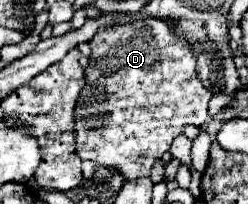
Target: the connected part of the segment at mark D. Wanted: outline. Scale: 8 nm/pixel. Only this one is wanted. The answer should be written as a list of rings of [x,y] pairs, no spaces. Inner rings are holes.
[[[139,17],[131,23],[125,23],[125,21],[115,21],[115,25],[107,25],[103,29],[99,29],[99,33],[95,35],[95,39],[91,41],[91,59],[89,59],[89,67],[85,69],[85,77],[87,77],[87,85],[85,89],[81,91],[79,95],[79,101],[77,101],[77,107],[75,107],[75,131],[77,131],[77,155],[83,159],[83,161],[95,161],[95,163],[103,163],[103,165],[109,165],[109,167],[115,167],[121,175],[125,175],[127,181],[133,181],[133,179],[139,179],[139,177],[149,177],[151,175],[151,167],[157,159],[163,157],[165,151],[169,151],[171,143],[175,137],[183,135],[183,129],[187,125],[203,125],[207,121],[211,121],[207,109],[209,109],[209,99],[211,99],[211,93],[203,87],[203,83],[199,81],[197,73],[195,73],[195,53],[193,53],[193,45],[187,43],[187,39],[179,39],[173,29],[165,23],[165,21],[159,21],[159,19],[151,19],[151,17]]]

